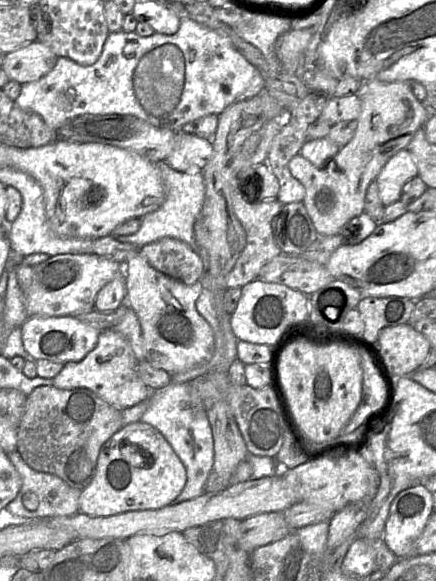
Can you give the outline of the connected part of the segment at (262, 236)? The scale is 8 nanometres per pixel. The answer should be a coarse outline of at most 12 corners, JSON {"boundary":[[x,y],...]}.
{"boundary":[[238,180],[232,207],[246,245],[226,278],[242,288],[281,250],[273,222],[278,199],[250,202]]}

